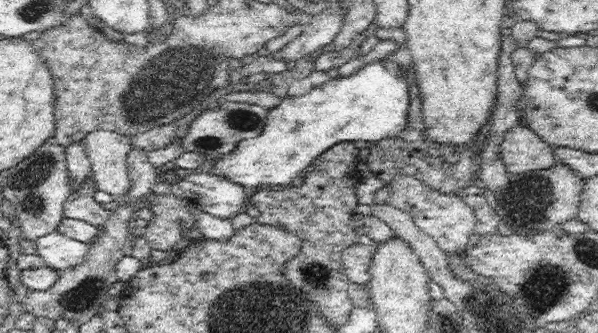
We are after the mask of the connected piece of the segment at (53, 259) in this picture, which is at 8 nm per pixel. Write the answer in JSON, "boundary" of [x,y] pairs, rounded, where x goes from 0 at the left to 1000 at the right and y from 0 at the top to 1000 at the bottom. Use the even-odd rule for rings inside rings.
{"boundary":[[[99,691],[82,697],[60,721],[62,763],[74,799],[99,817],[115,811],[127,793],[139,793],[151,733],[122,721]]]}

